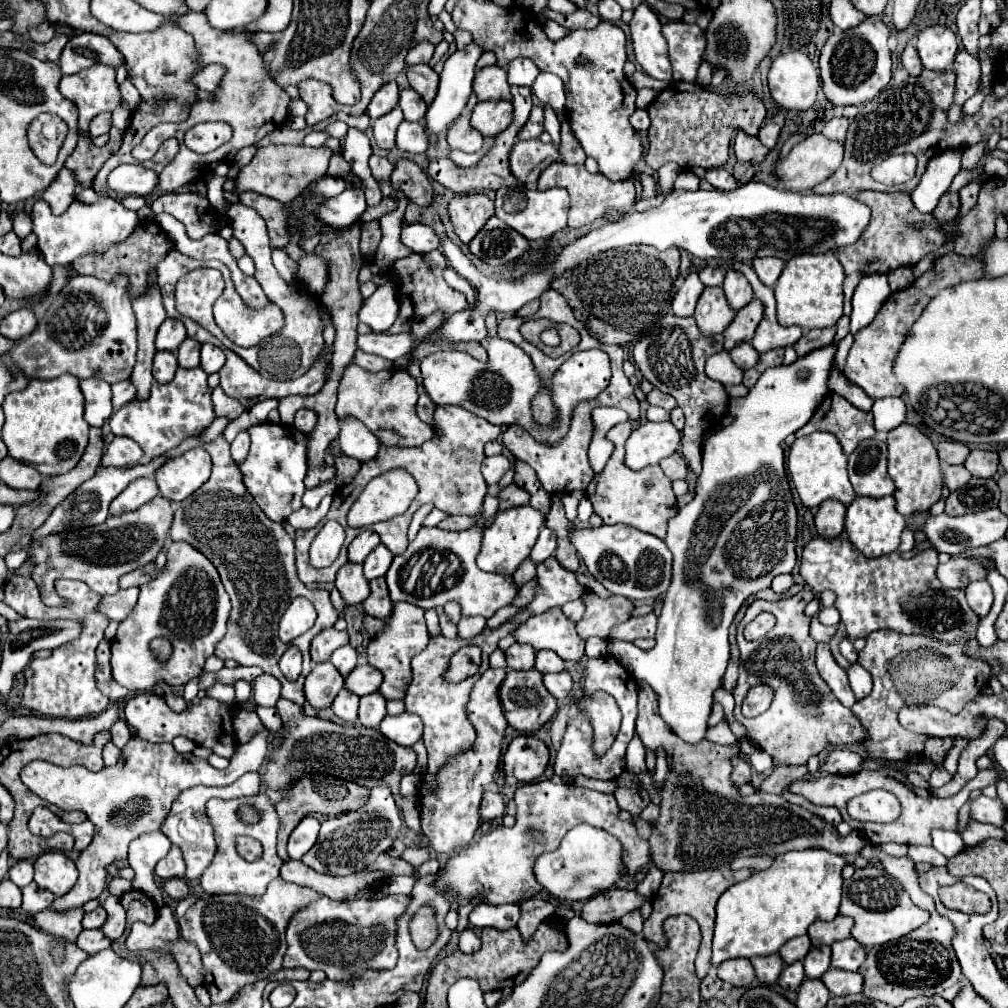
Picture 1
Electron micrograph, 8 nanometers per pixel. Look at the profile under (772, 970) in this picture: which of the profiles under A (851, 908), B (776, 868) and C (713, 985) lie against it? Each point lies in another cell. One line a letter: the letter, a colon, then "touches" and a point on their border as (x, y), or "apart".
A: apart
B: touches (763, 955)
C: apart

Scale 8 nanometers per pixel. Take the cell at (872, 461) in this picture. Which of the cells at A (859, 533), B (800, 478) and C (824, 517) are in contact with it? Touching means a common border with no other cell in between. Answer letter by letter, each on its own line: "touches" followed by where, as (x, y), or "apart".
A: touches (874, 497)
B: touches (848, 477)
C: apart

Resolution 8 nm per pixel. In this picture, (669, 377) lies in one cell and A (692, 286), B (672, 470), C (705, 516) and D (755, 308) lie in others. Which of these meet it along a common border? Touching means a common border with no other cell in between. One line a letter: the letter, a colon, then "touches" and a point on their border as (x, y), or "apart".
A: touches (681, 316)
B: touches (683, 458)
C: touches (701, 459)
D: touches (723, 341)

